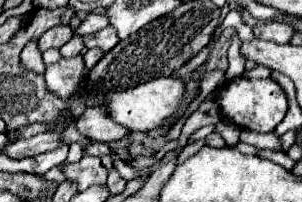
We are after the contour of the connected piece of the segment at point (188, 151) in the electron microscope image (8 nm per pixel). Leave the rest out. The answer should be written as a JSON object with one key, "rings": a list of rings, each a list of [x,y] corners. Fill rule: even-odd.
{"rings":[[[200,139],[193,143],[188,144],[179,154],[177,158],[178,164],[182,164],[191,157],[193,154],[196,154],[203,146],[205,146],[205,140]]]}

